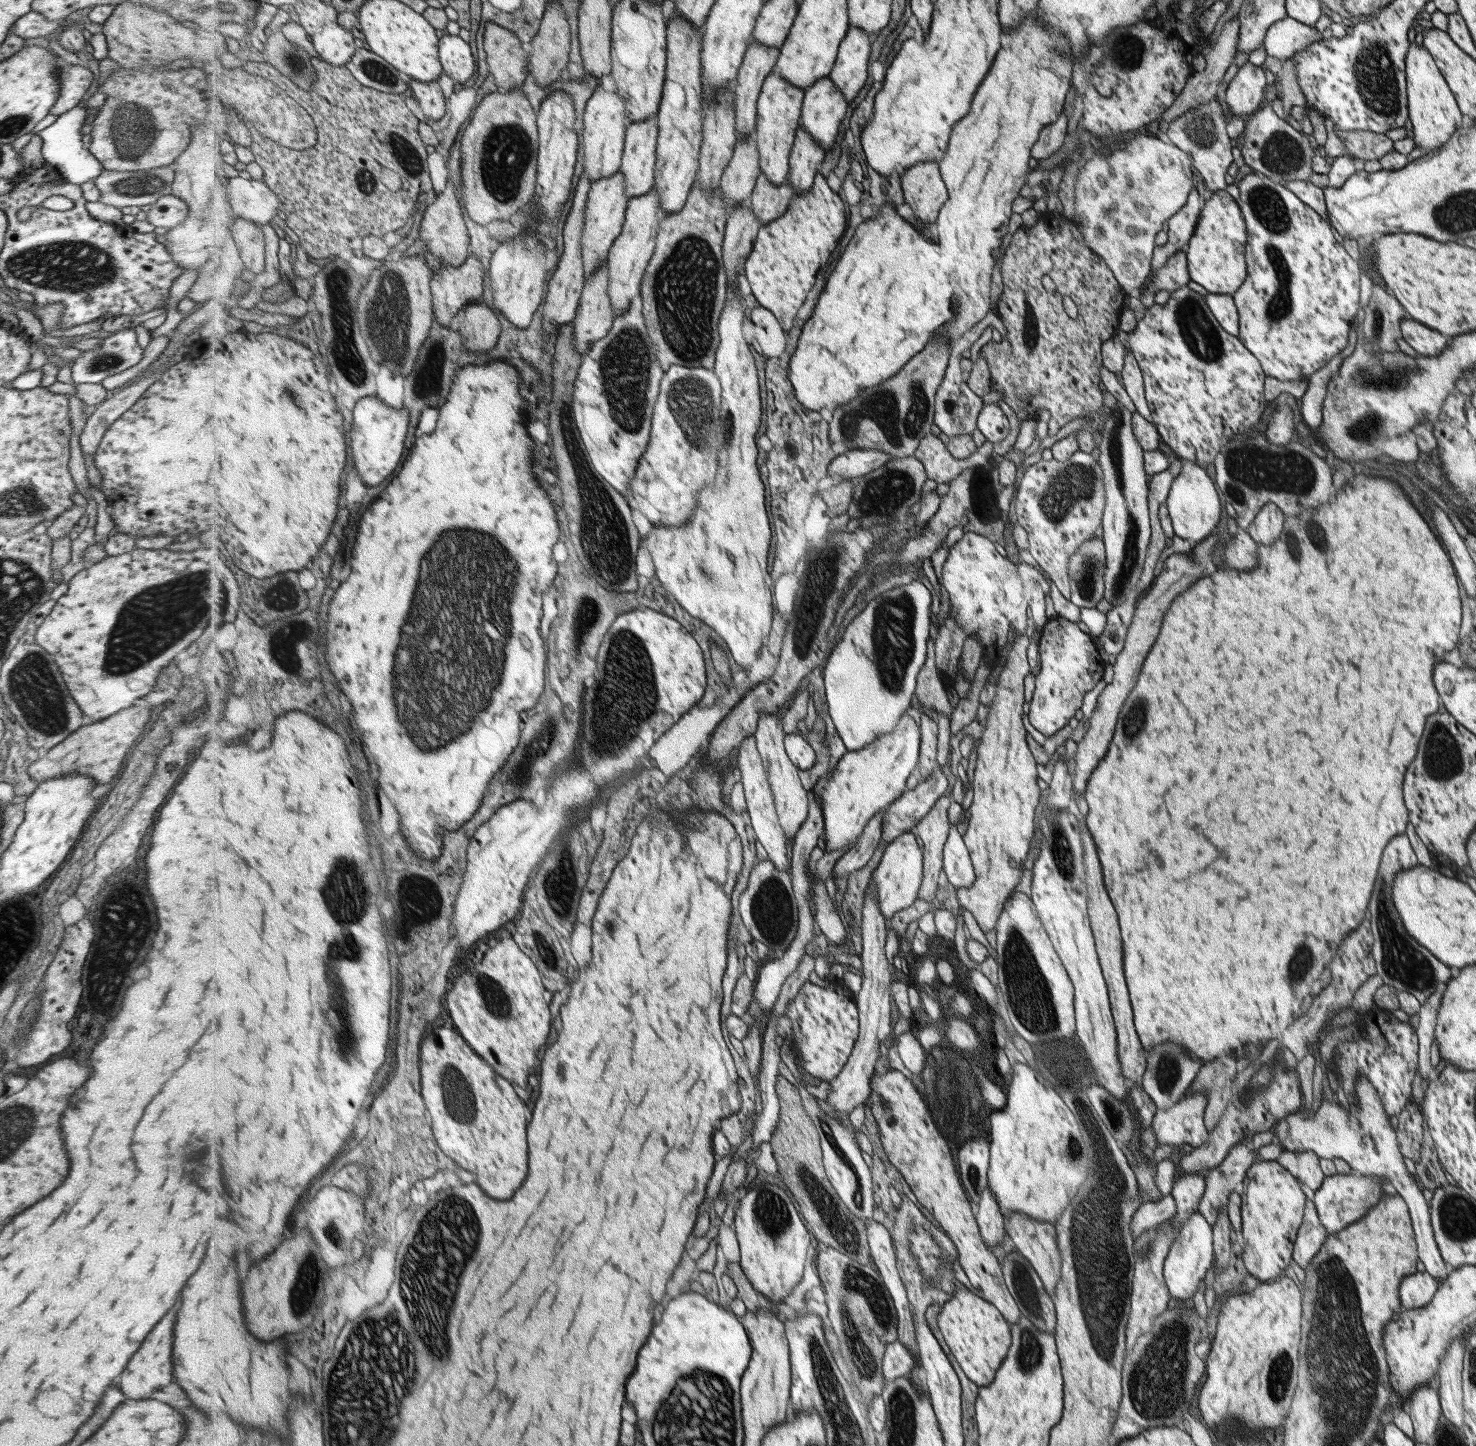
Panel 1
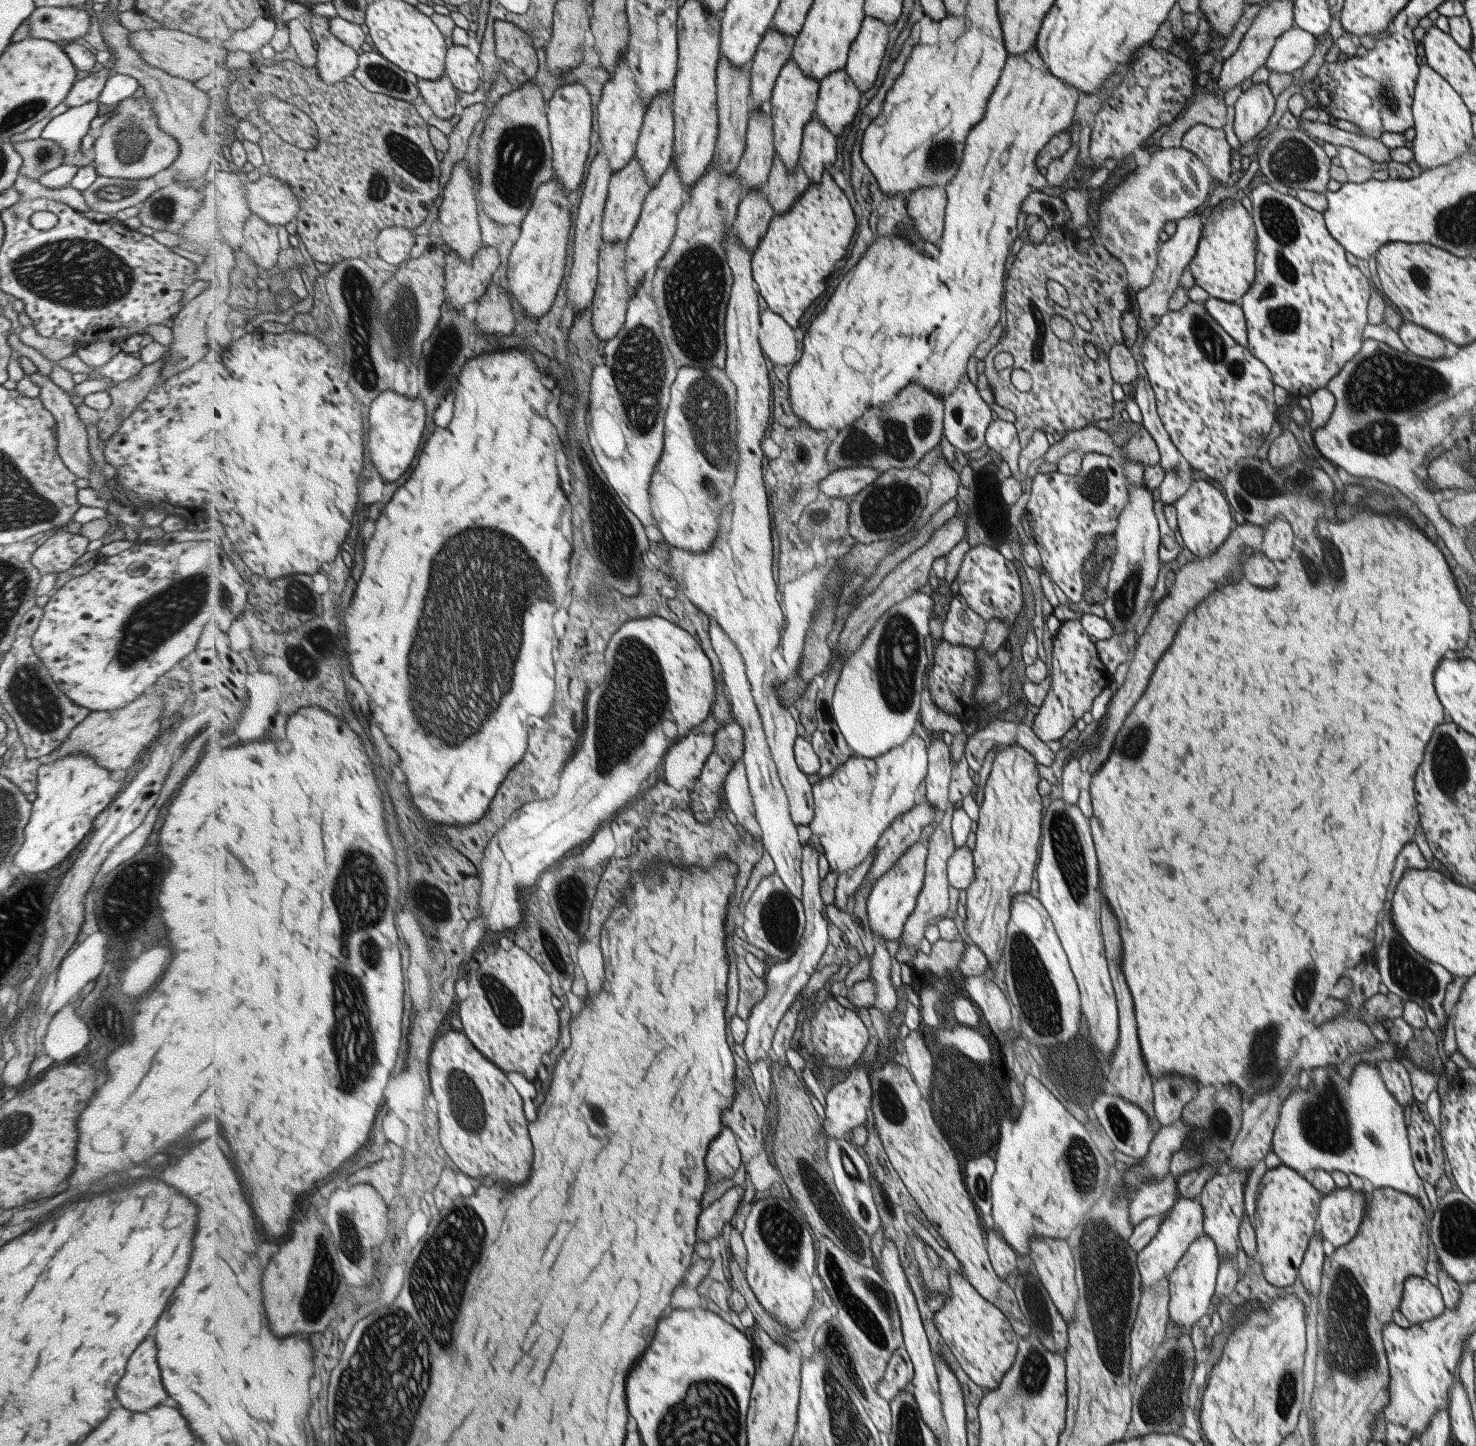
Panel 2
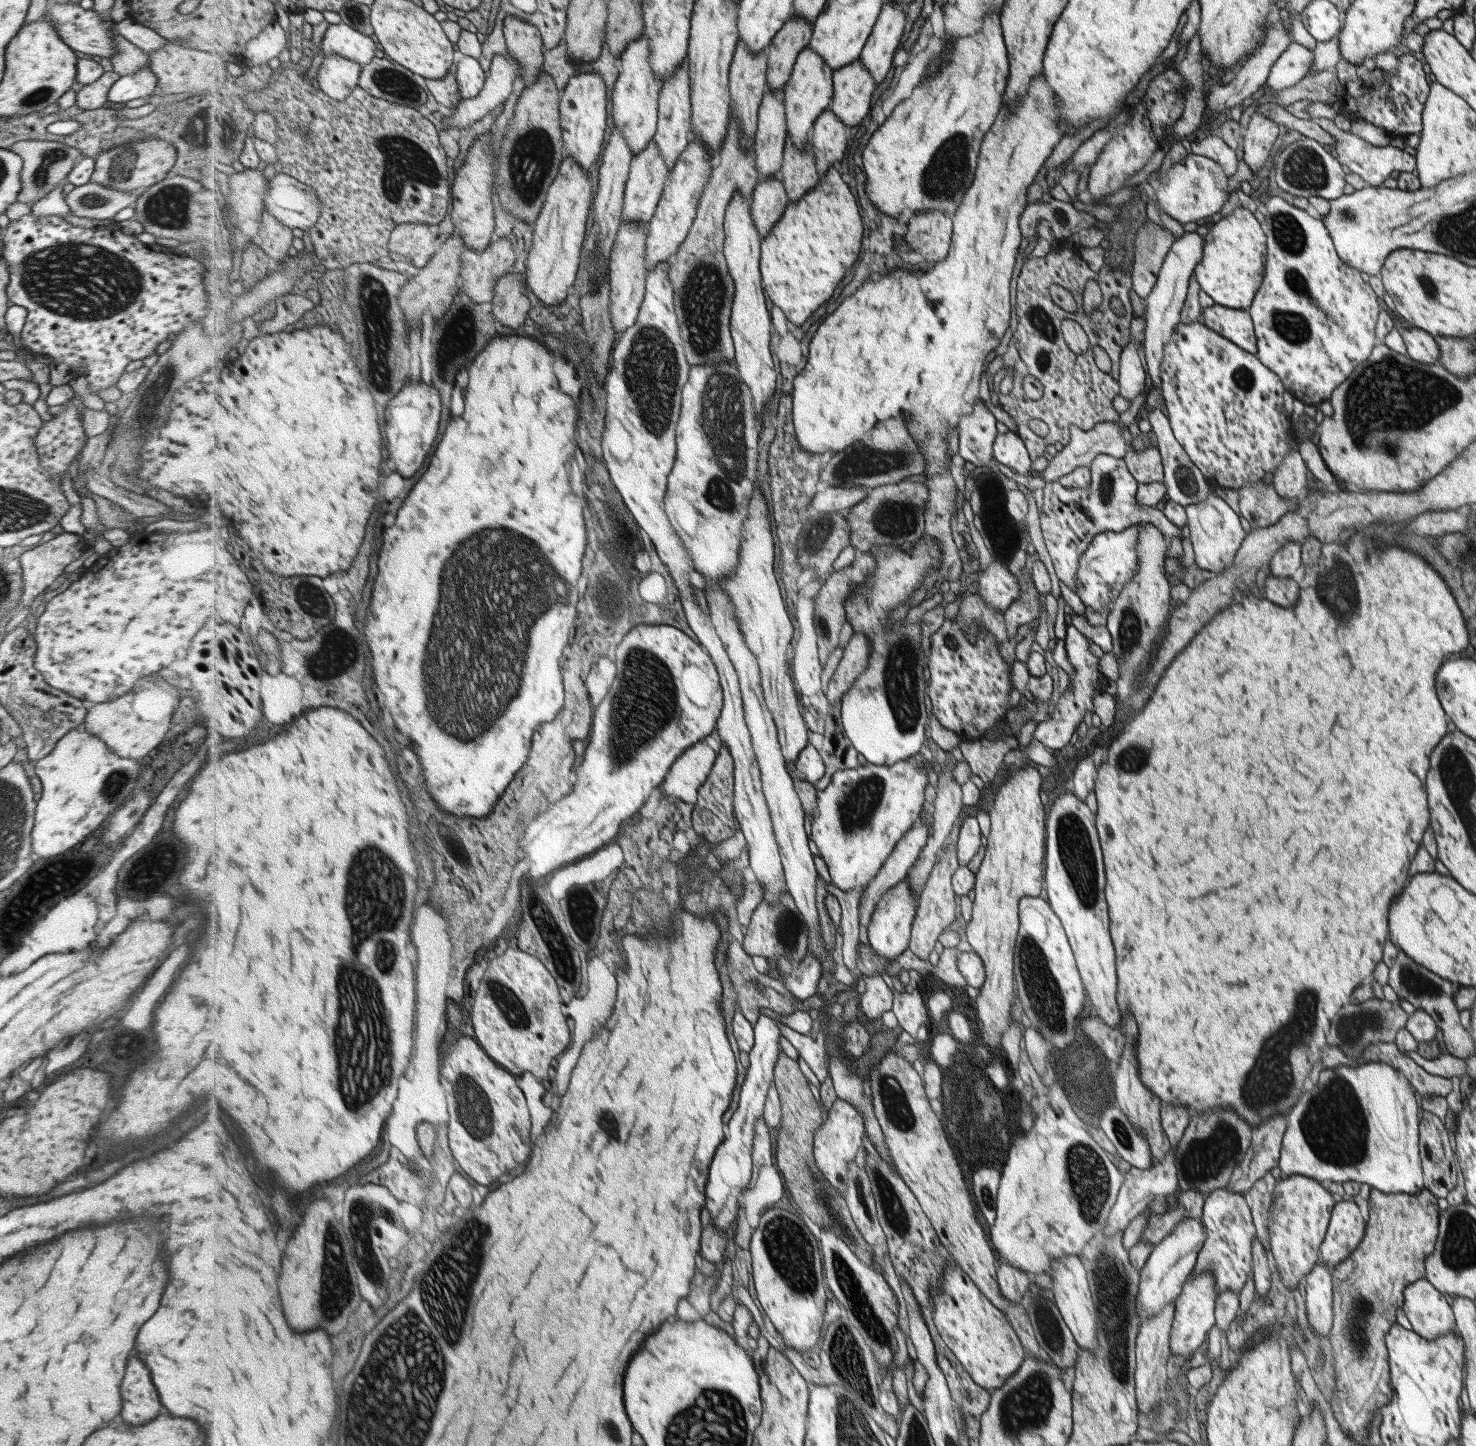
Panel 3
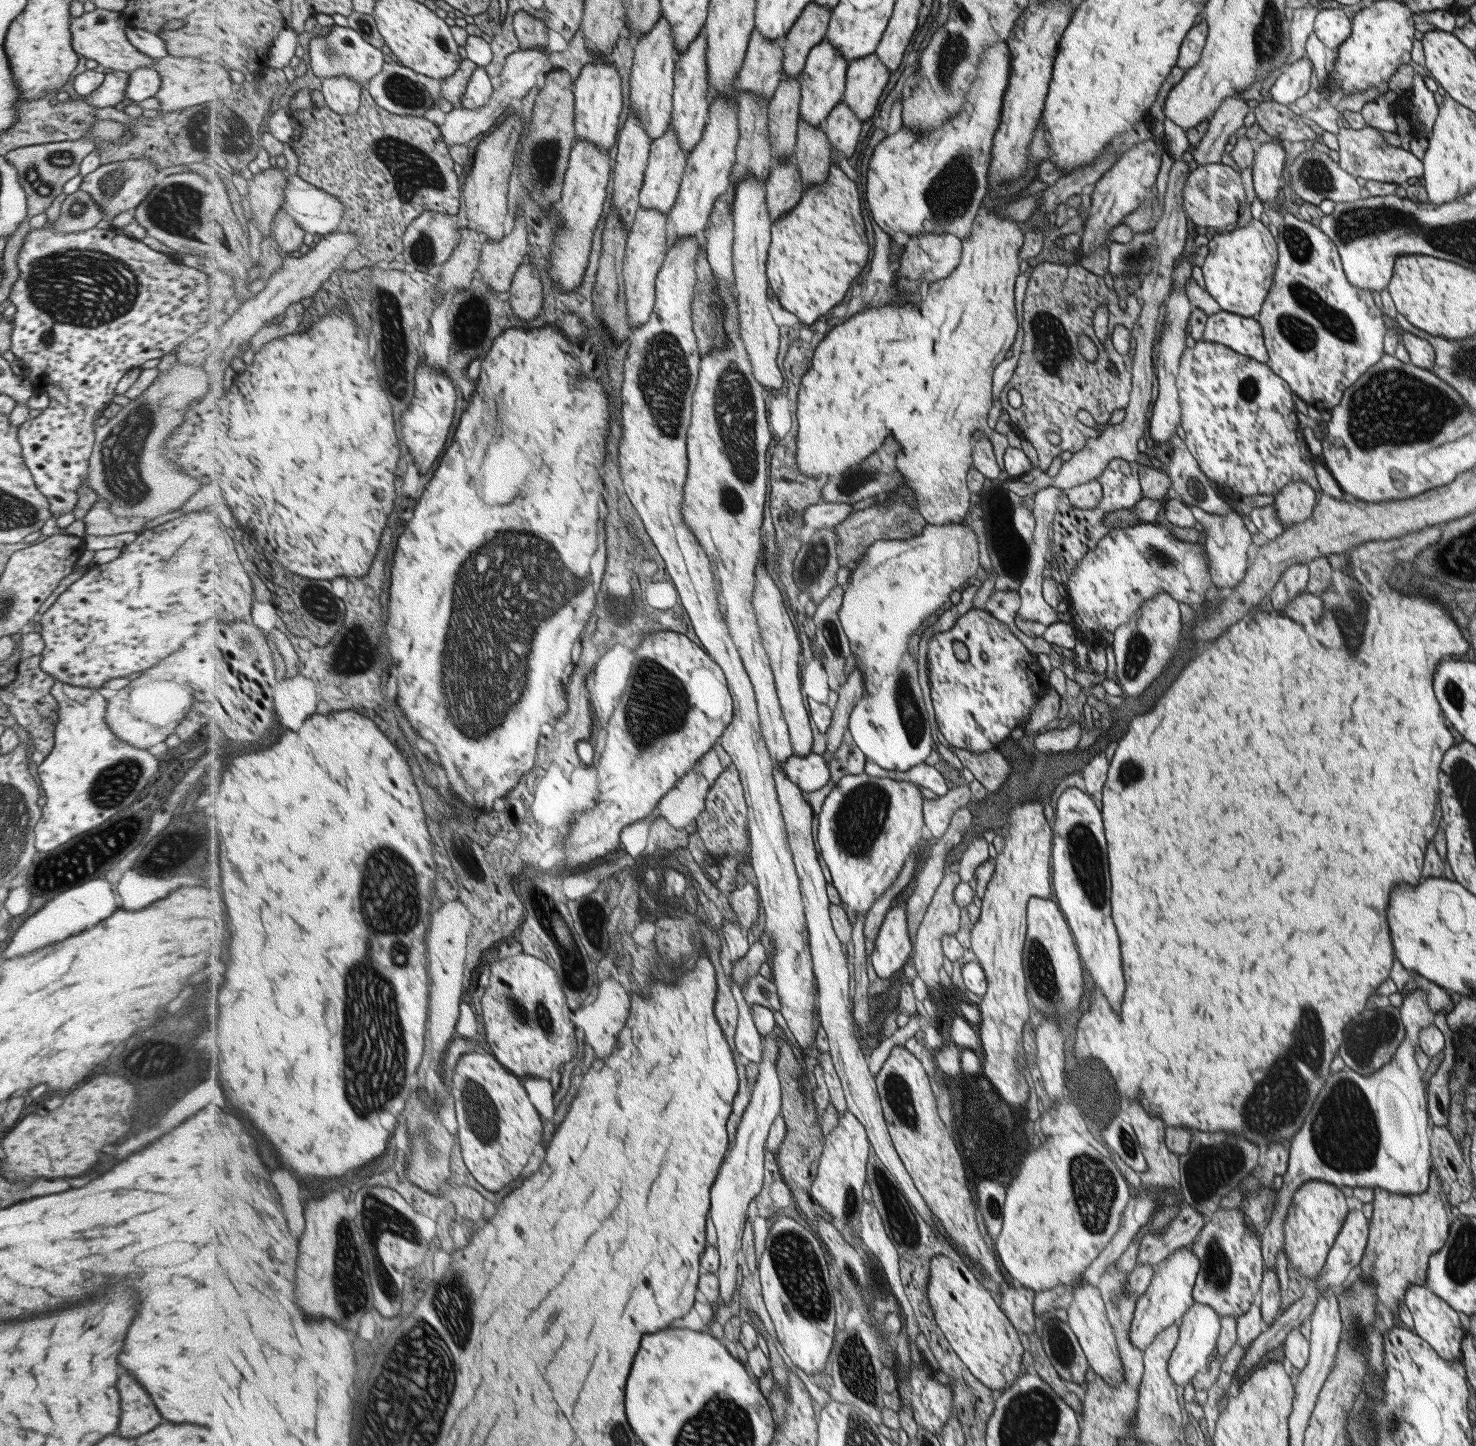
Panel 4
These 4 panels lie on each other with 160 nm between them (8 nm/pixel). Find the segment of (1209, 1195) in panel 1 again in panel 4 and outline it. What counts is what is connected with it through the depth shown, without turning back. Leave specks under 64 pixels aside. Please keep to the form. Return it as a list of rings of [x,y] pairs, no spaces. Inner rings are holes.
[[[1221,1209],[1208,1219],[1189,1246],[1190,1251],[1201,1264],[1195,1276],[1192,1299],[1208,1305],[1221,1316],[1237,1318],[1249,1310],[1254,1295],[1259,1292],[1264,1264],[1260,1253],[1260,1239],[1257,1232],[1248,1228],[1243,1212],[1239,1209]]]

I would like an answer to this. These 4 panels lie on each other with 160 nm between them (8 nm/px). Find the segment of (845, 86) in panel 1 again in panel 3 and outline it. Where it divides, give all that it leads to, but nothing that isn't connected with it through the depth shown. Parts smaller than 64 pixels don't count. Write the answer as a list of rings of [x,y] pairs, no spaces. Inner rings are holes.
[[[883,1],[877,20],[873,25],[873,34],[859,61],[872,73],[874,81],[881,82],[891,70],[891,58],[899,46],[903,24],[905,24],[905,6],[893,1]]]

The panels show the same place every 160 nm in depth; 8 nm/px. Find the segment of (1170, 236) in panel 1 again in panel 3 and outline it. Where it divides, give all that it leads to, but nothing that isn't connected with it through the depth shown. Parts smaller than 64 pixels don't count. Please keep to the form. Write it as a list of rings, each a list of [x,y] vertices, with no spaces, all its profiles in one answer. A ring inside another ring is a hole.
[[[1183,232],[1181,237],[1173,240],[1168,249],[1169,252],[1165,255],[1161,267],[1159,267],[1156,282],[1154,282],[1151,292],[1149,292],[1145,298],[1145,310],[1144,316],[1142,317],[1144,322],[1143,350],[1145,364],[1148,368],[1147,376],[1149,376],[1153,388],[1146,395],[1145,410],[1150,410],[1150,408],[1154,408],[1154,406],[1159,408],[1157,402],[1161,402],[1162,399],[1162,384],[1158,368],[1163,358],[1162,350],[1164,344],[1170,341],[1170,337],[1173,335],[1173,329],[1175,329],[1177,323],[1180,322],[1179,311],[1185,300],[1189,276],[1191,276],[1195,266],[1202,258],[1202,242],[1201,236],[1198,236],[1195,232]]]

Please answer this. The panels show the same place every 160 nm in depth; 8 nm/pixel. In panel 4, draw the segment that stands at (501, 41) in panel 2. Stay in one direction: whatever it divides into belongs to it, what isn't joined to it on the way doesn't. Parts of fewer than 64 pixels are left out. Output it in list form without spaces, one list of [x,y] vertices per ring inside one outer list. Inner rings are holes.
[[[519,11],[514,18],[514,27],[521,48],[546,48],[545,46],[549,42],[549,27],[544,20],[529,14],[527,11]]]

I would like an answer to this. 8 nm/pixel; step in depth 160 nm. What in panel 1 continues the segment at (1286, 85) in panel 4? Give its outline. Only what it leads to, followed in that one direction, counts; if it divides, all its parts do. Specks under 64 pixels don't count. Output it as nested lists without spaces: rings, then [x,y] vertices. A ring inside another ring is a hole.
[[[1286,16],[1265,31],[1262,45],[1266,54],[1283,62],[1318,39],[1321,39],[1321,33],[1313,26]]]

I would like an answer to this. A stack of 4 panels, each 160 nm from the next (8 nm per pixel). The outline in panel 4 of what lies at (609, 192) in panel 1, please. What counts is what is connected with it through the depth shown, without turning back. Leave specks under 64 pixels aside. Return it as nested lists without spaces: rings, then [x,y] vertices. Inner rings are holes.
[[[673,128],[658,138],[651,147],[649,166],[646,172],[643,191],[639,196],[641,210],[659,209],[663,214],[671,213],[676,206],[677,197],[681,191],[681,184],[684,182],[686,168],[688,168],[690,153],[686,151],[680,143],[678,132]]]

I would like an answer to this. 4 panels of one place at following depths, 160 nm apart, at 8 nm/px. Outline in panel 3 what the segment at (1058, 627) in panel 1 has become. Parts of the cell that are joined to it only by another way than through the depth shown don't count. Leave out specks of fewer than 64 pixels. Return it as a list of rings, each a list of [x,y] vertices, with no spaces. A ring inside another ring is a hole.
[[[1069,623],[1066,625],[1066,635],[1064,638],[1064,648],[1066,656],[1073,668],[1073,674],[1067,675],[1068,686],[1060,698],[1058,698],[1055,706],[1050,708],[1049,719],[1037,722],[1033,732],[1033,739],[1041,743],[1047,748],[1059,749],[1069,743],[1073,733],[1076,732],[1077,726],[1083,720],[1085,712],[1091,712],[1093,708],[1093,698],[1102,693],[1102,684],[1105,677],[1099,673],[1098,658],[1087,650],[1087,636],[1081,634],[1076,627]]]

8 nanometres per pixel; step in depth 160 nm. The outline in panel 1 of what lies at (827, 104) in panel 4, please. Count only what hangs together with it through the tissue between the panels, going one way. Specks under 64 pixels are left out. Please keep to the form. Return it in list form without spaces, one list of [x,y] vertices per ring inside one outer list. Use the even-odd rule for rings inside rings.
[[[771,73],[765,81],[758,102],[758,125],[754,137],[759,143],[762,172],[769,177],[775,186],[789,182],[790,157],[801,128],[802,108],[806,89],[790,83],[782,74]]]

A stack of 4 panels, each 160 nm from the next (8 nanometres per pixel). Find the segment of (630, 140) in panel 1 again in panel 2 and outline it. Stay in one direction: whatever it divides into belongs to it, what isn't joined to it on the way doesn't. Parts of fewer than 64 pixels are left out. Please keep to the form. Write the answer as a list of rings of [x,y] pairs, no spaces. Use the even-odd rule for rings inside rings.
[[[661,93],[652,100],[638,142],[636,158],[644,166],[651,186],[673,165],[676,152],[676,112],[674,94]]]

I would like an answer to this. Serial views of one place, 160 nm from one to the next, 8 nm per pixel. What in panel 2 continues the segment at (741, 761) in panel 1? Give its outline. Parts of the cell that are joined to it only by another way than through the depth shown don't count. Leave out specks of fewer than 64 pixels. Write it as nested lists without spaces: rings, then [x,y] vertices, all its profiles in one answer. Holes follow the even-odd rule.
[[[713,619],[709,622],[709,636],[711,638],[712,654],[719,660],[722,667],[722,677],[730,694],[732,713],[735,720],[744,729],[744,758],[747,774],[755,802],[755,814],[759,819],[763,834],[763,844],[776,862],[776,873],[789,887],[793,896],[803,900],[803,851],[804,844],[799,840],[797,823],[791,816],[789,795],[783,786],[777,763],[775,762],[771,746],[767,742],[763,719],[757,708],[756,699],[752,692],[752,683],[747,674],[746,662],[736,642],[723,630],[723,627]]]

